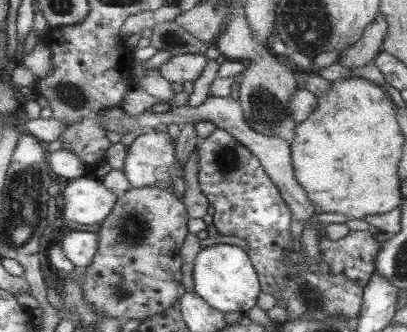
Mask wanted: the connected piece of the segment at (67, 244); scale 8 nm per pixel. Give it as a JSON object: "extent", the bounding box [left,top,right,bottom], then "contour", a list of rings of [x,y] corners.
{"extent":[61,231,98,268],"contour":[[[71,231],[61,240],[63,254],[74,264],[75,268],[89,267],[98,250],[98,233]]]}

